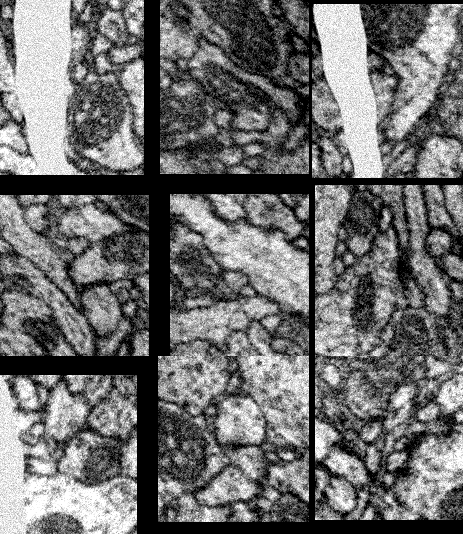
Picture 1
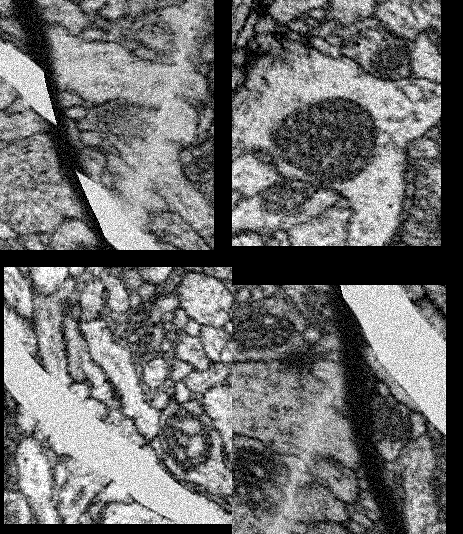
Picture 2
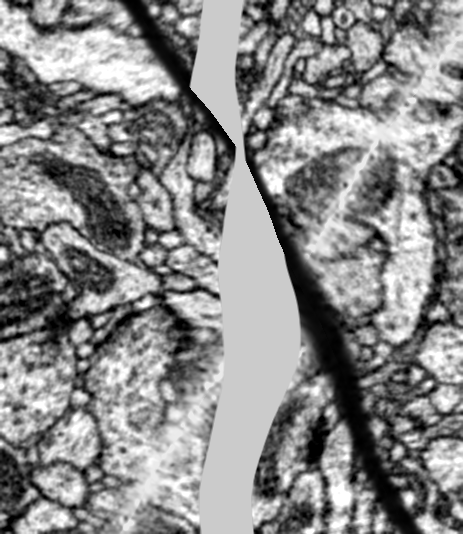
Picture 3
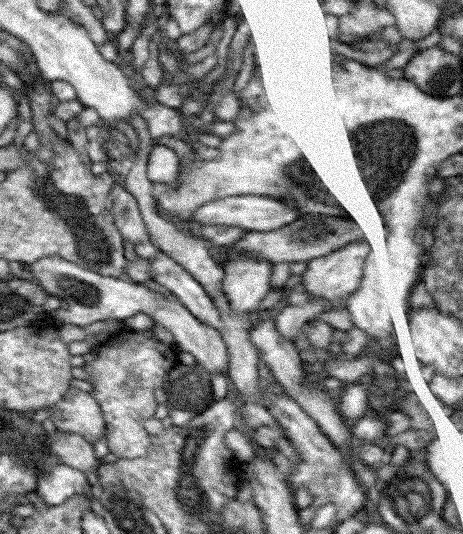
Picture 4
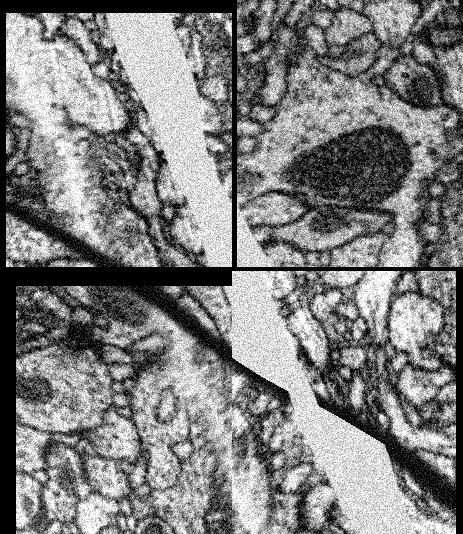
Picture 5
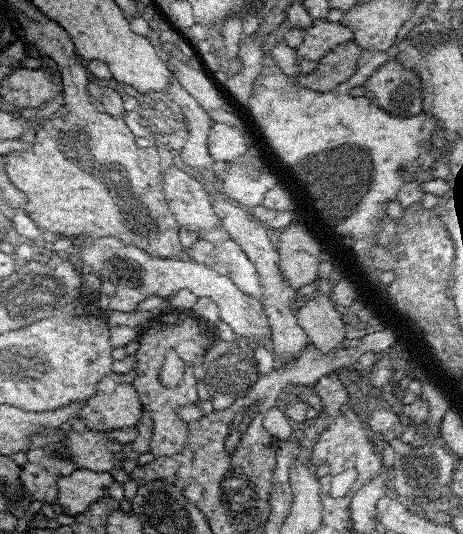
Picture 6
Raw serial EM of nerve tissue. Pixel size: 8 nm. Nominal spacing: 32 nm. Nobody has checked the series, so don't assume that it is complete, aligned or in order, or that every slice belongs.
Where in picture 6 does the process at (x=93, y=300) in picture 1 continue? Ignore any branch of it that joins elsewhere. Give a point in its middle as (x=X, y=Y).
(x=300, y=248)

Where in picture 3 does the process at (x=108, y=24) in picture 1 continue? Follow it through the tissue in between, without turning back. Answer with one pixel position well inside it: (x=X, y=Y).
(x=419, y=405)

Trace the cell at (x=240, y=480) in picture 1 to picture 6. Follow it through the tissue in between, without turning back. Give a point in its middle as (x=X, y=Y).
(x=75, y=492)

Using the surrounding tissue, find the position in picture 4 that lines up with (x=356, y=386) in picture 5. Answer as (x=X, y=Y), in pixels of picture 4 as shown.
(x=354, y=397)

